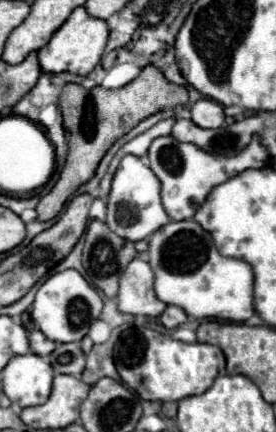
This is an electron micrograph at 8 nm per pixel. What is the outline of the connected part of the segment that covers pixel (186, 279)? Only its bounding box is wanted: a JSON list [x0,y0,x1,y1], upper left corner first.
[147,221,253,323]

